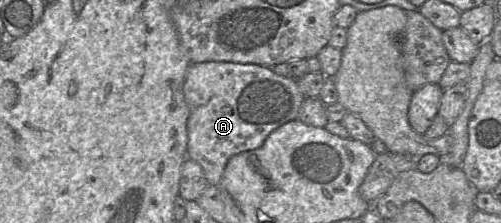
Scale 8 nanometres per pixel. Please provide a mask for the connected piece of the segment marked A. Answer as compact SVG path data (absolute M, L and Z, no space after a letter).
M216 61L191 63L185 76L183 94L190 111L187 121L187 158L202 167L208 184L213 186L219 184L232 156L261 147L275 129L298 119L299 109L305 100L298 79L294 77L279 76L268 66Z

